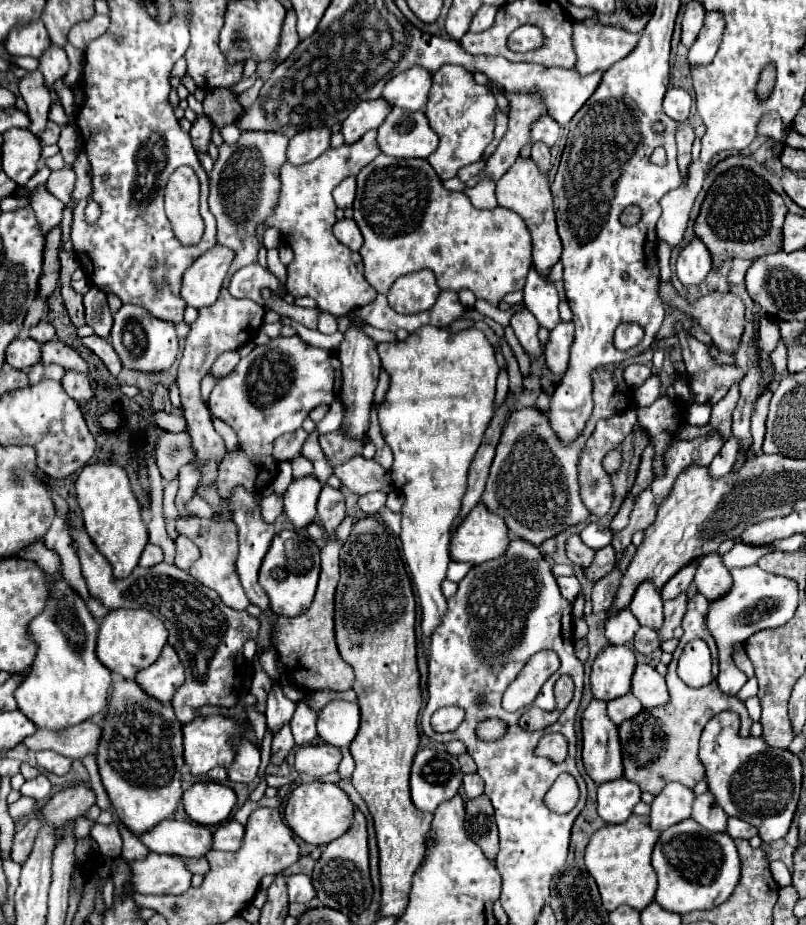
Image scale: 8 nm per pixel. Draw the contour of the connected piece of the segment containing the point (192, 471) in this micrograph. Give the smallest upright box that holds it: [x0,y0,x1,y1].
[176,463,202,517]

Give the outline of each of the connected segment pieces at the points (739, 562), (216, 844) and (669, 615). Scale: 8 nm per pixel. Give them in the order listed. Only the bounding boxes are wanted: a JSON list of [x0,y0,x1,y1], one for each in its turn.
[[722,545,774,569],[212,819,244,851],[660,593,686,641]]

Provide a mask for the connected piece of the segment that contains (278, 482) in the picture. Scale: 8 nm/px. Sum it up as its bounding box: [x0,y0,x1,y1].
[272,461,292,495]

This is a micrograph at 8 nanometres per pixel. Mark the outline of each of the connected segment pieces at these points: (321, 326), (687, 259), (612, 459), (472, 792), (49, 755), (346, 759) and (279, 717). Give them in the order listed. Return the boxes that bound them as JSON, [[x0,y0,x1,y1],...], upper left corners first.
[[318,313,336,335],[676,237,712,285],[604,447,620,473],[462,773,484,799],[36,751,72,775],[338,748,355,779],[266,683,296,735]]

